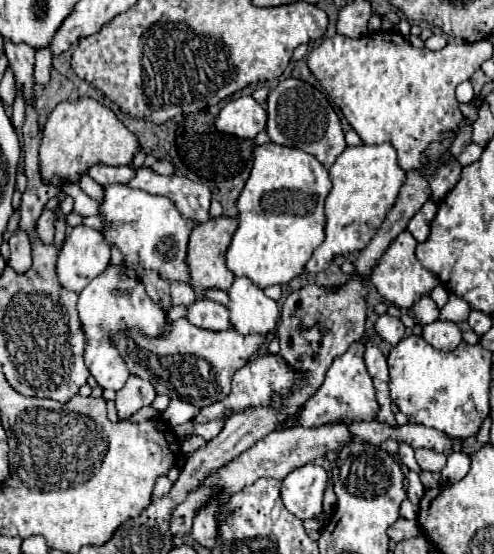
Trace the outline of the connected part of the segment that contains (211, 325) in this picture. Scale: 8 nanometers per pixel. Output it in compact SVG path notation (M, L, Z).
M196 301L186 317L192 325L208 331L222 331L222 323L225 320L223 307L216 301Z

